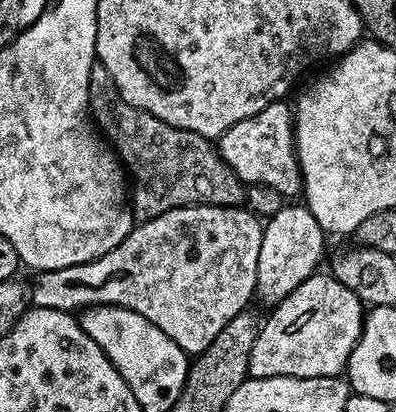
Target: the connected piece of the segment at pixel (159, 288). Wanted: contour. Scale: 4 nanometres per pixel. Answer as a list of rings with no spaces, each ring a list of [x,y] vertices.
[[[188,205],[187,207],[172,209],[150,221],[142,221],[134,224],[133,229],[127,235],[127,239],[123,239],[123,243],[119,243],[119,247],[107,251],[107,255],[103,255],[99,259],[88,261],[87,263],[79,263],[75,267],[59,267],[58,269],[46,269],[38,272],[34,276],[37,278],[33,281],[33,289],[31,285],[31,301],[39,309],[63,309],[66,311],[80,311],[88,309],[91,305],[118,305],[119,307],[127,307],[131,311],[143,315],[143,319],[151,319],[151,323],[155,323],[155,327],[159,327],[159,331],[163,331],[163,335],[171,338],[186,355],[196,355],[211,344],[215,339],[215,335],[219,335],[219,331],[223,331],[223,327],[227,327],[227,323],[231,323],[231,319],[235,319],[235,315],[246,312],[248,305],[245,304],[249,300],[251,302],[254,300],[257,292],[259,243],[263,243],[262,228],[262,218],[256,217],[245,207],[235,205],[231,207]]]

